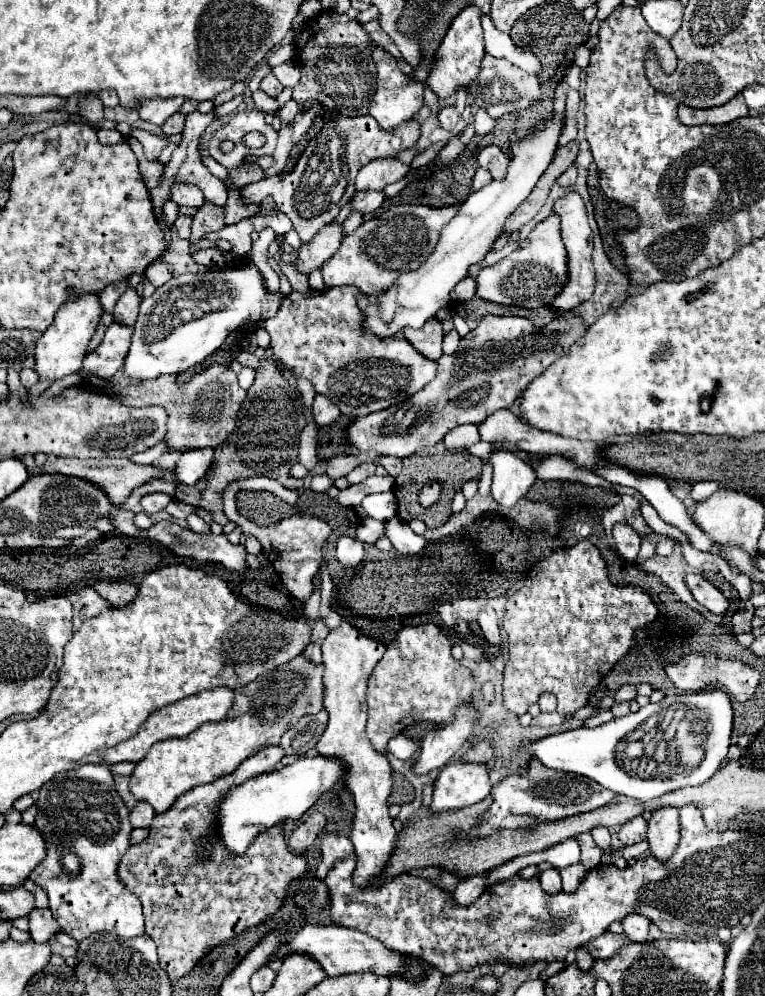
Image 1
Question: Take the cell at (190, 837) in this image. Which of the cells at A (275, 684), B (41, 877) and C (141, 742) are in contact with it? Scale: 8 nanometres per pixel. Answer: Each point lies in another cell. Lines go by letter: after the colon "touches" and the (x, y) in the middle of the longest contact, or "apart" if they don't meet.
A: touches (216, 778)
B: touches (129, 889)
C: apart

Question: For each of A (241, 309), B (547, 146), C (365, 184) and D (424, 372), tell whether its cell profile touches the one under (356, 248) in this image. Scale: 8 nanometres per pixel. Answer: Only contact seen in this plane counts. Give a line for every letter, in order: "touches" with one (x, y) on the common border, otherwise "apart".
A: apart
B: touches (422, 262)
C: apart
D: touches (348, 285)

